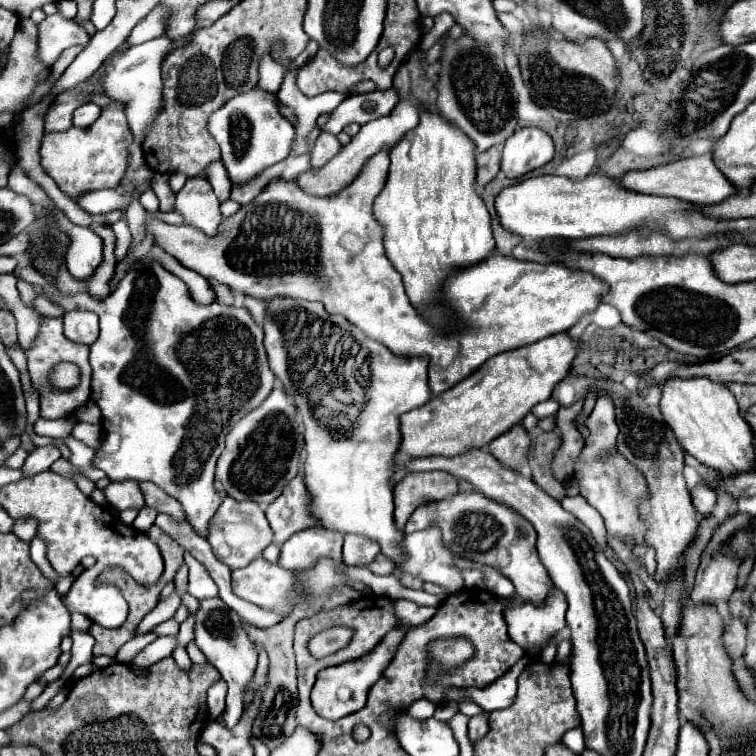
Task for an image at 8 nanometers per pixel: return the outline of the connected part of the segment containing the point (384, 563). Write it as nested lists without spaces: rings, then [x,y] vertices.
[[[378,554],[376,560],[374,560],[372,564],[368,564],[368,568],[370,568],[374,574],[378,574],[378,576],[386,576],[386,574],[392,574],[396,566],[394,566],[386,556]]]

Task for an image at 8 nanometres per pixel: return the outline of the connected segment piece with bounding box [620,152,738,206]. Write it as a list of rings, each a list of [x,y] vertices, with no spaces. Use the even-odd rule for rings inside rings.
[[[712,152],[702,154],[702,156],[692,156],[692,158],[678,158],[678,160],[672,160],[668,164],[662,164],[650,170],[628,172],[620,180],[620,184],[634,192],[654,194],[654,196],[672,196],[672,198],[680,198],[680,200],[700,204],[700,206],[712,206],[738,192],[736,186],[732,186],[732,182],[728,182],[728,178],[716,168]]]

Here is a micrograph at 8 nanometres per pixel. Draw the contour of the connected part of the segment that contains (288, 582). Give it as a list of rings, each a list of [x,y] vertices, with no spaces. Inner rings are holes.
[[[256,558],[246,568],[232,570],[232,592],[266,610],[288,614],[296,604],[290,600],[294,588],[294,574],[278,564],[266,562],[264,558]]]

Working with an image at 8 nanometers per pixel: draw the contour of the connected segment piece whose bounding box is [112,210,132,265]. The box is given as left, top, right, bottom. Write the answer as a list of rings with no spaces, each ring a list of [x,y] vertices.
[[[123,210],[122,213],[123,218],[112,225],[112,229],[116,236],[116,247],[114,251],[116,265],[127,256],[132,241],[132,235],[126,217],[126,210]]]

